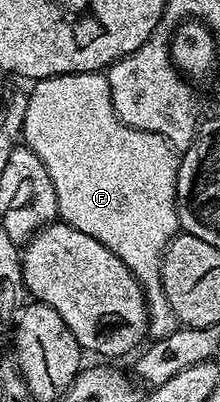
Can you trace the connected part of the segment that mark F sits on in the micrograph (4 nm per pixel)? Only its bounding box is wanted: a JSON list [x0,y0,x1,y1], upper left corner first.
[21,72,180,340]

